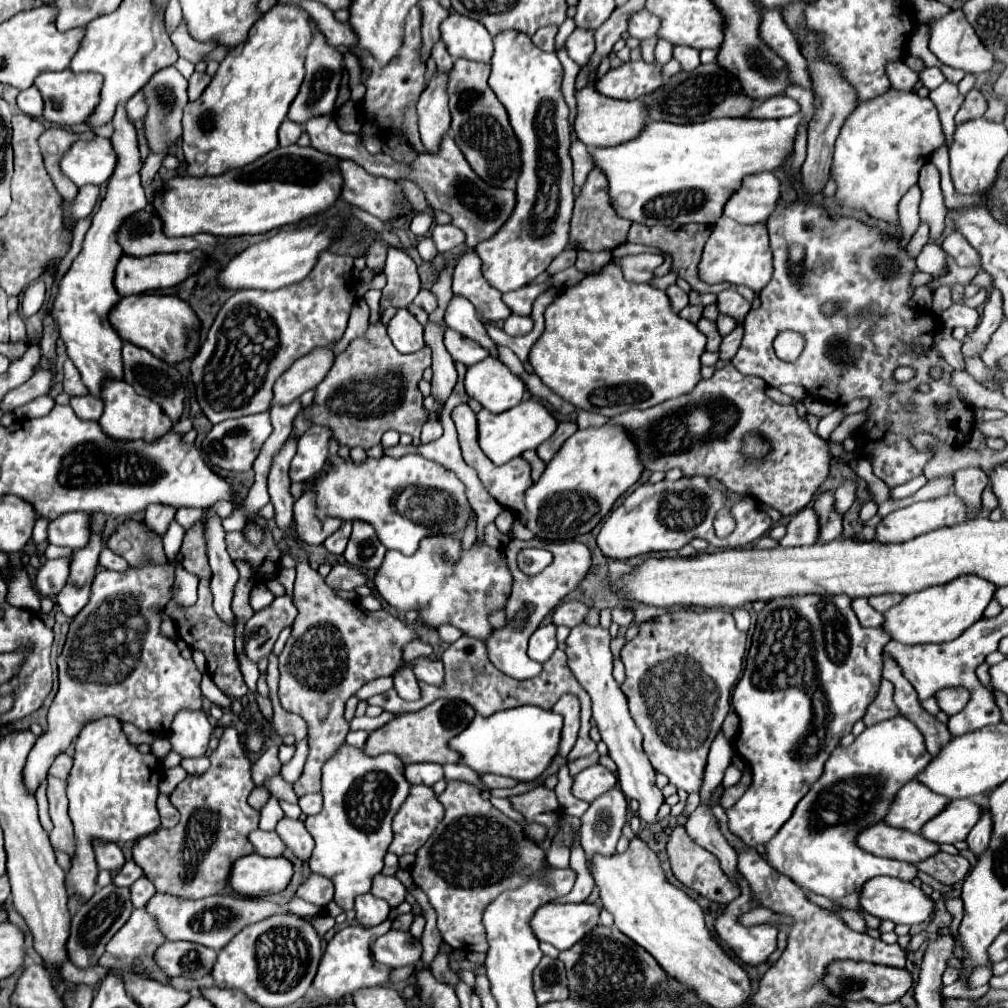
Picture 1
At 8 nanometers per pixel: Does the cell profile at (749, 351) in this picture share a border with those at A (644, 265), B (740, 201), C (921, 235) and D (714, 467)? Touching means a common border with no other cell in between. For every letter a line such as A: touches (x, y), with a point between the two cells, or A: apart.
A: apart
B: touches (773, 209)
C: touches (909, 253)
D: touches (748, 374)

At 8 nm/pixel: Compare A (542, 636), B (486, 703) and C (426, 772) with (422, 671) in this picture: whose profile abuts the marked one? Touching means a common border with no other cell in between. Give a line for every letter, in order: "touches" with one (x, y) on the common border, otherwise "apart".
A: apart
B: touches (436, 685)
C: apart

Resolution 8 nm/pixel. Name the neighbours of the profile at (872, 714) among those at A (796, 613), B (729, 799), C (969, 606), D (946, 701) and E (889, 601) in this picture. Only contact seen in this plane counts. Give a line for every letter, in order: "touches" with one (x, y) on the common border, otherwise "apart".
A: touches (873, 699)
B: apart
C: apart
D: apart
E: apart

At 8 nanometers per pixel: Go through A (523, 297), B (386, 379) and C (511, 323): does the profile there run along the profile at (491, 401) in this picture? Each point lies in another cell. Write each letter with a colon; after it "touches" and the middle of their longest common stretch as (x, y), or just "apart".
A: apart
B: apart
C: apart

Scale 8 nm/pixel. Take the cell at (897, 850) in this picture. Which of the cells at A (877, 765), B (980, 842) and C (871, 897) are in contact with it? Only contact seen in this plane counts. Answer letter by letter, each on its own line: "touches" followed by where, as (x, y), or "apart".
A: touches (876, 854)
B: apart
C: apart

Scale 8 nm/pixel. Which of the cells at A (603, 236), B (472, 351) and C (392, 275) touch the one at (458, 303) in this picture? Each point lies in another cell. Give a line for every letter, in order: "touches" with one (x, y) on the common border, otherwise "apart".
A: apart
B: touches (470, 338)
C: apart

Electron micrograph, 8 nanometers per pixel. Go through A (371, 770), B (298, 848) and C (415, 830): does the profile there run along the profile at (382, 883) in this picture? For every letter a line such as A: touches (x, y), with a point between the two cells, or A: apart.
A: touches (373, 880)
B: apart
C: apart

